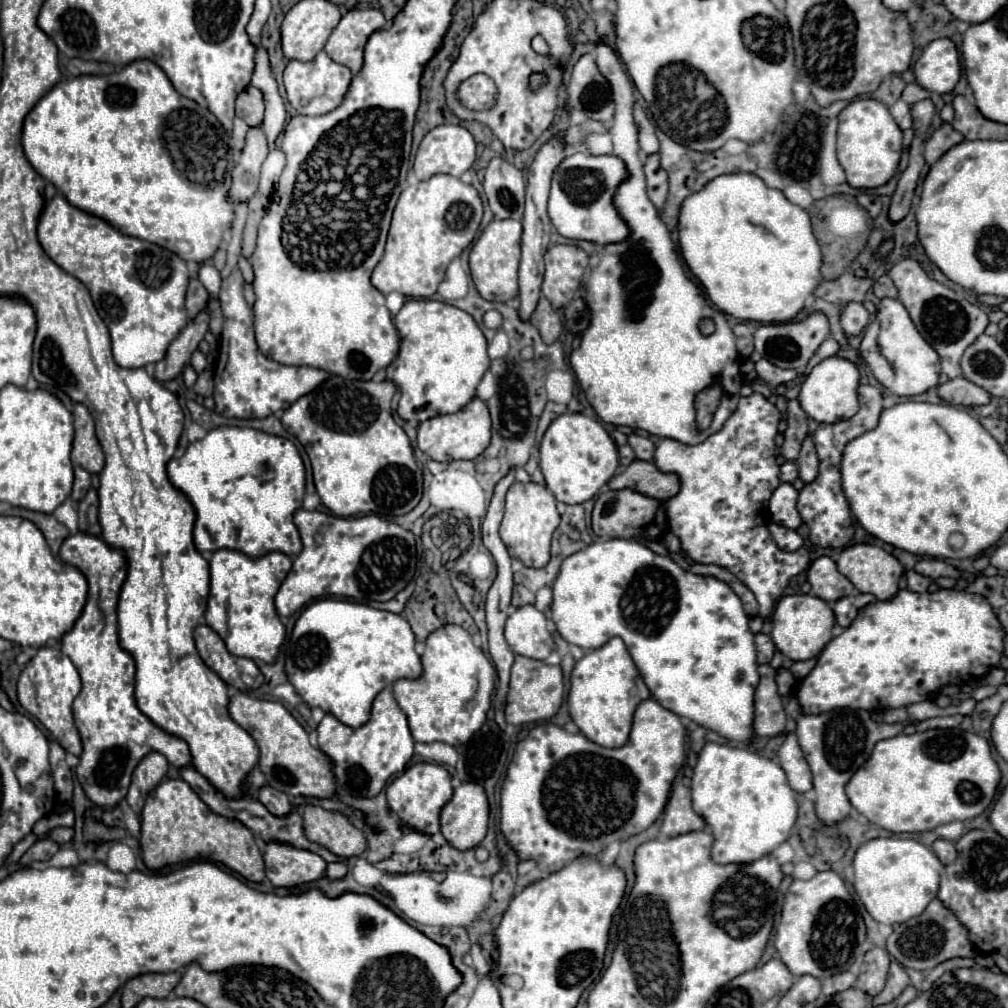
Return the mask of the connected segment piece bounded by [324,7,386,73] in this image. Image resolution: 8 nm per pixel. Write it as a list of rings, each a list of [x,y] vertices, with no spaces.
[[[354,7],[340,19],[324,49],[330,59],[346,65],[352,73],[358,73],[362,67],[362,53],[368,37],[384,27],[386,19],[380,9]]]

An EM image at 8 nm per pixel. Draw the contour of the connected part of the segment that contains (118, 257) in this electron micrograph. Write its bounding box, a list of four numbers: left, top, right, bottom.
[38,193,188,367]

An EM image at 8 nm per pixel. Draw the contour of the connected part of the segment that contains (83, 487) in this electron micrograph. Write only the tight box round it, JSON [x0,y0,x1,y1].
[72,467,90,501]

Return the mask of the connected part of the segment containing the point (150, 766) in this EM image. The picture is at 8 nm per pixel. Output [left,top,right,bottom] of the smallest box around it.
[126,753,168,815]

